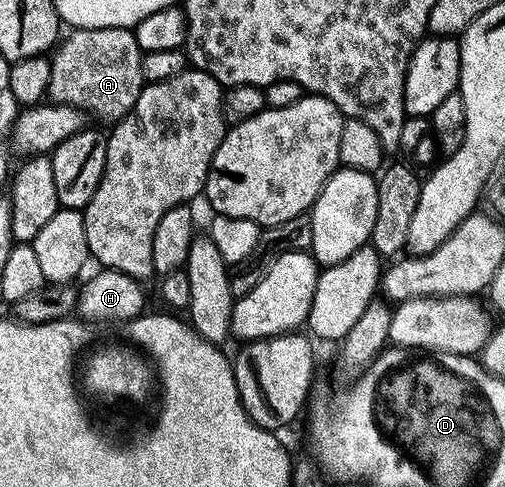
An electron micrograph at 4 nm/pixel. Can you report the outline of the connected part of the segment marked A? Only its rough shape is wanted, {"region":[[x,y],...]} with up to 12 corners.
{"region":[[83,27],[50,59],[49,102],[121,121],[148,82],[129,27]]}

